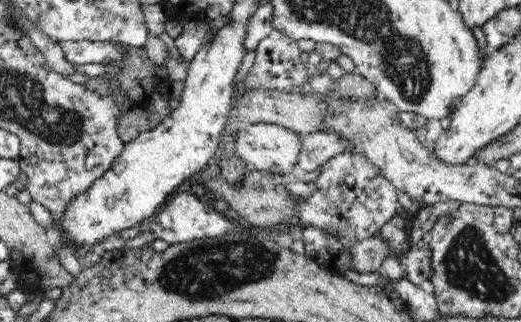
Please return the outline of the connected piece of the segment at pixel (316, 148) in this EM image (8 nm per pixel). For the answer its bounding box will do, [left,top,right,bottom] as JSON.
[298,131,348,172]

